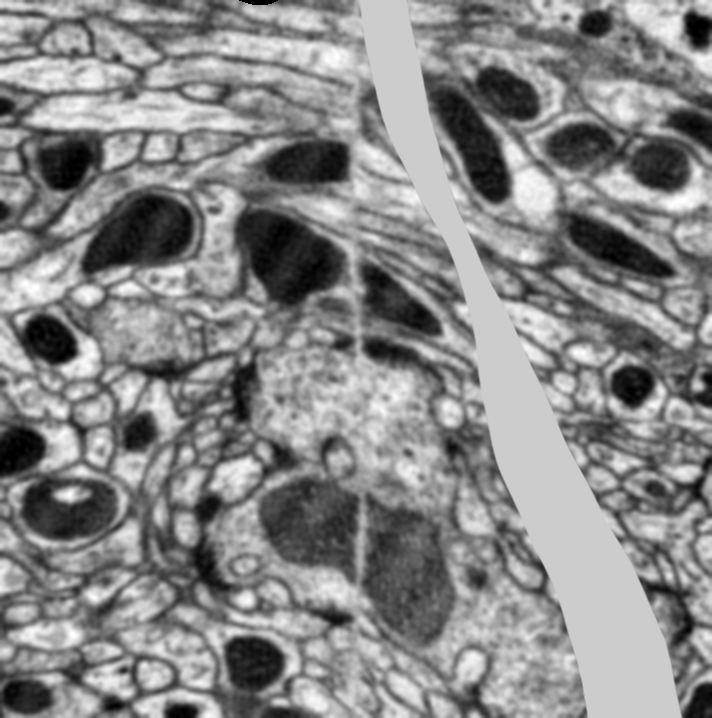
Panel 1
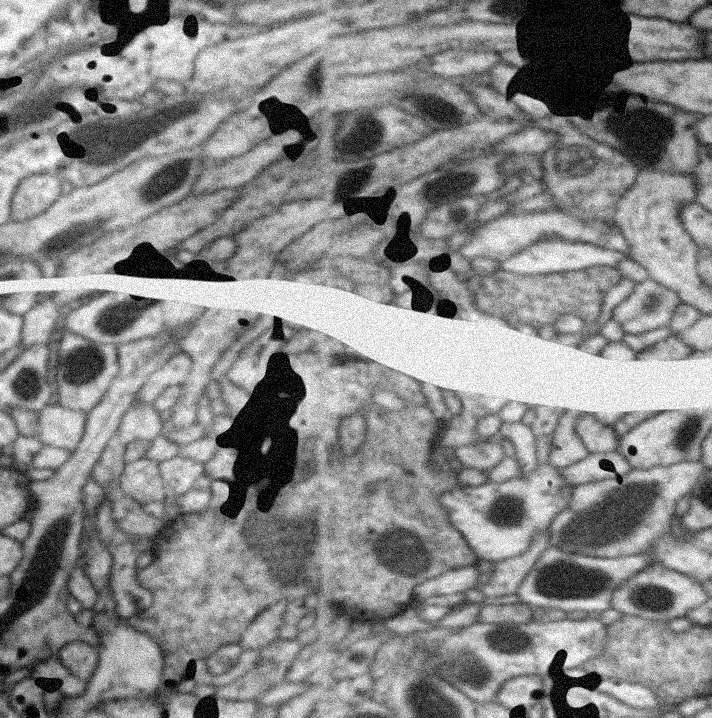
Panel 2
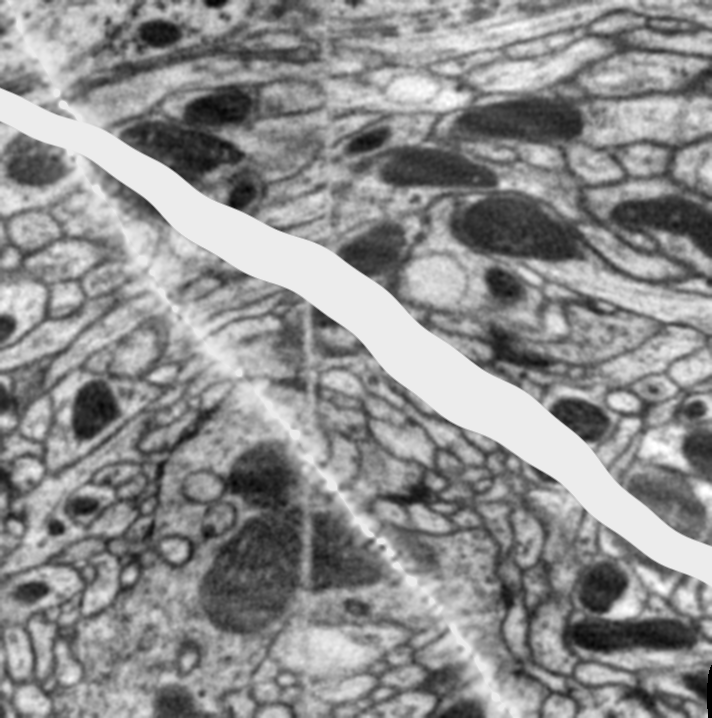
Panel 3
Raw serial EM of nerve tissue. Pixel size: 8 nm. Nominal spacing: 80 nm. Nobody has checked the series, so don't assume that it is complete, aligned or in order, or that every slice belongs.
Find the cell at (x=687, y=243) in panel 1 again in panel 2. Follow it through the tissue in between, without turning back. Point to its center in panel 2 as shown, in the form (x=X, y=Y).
(x=31, y=197)

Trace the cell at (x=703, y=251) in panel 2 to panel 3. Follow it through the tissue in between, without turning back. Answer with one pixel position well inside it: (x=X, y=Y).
(x=689, y=371)

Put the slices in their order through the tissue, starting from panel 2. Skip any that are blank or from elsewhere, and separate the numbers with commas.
2, 1, 3

